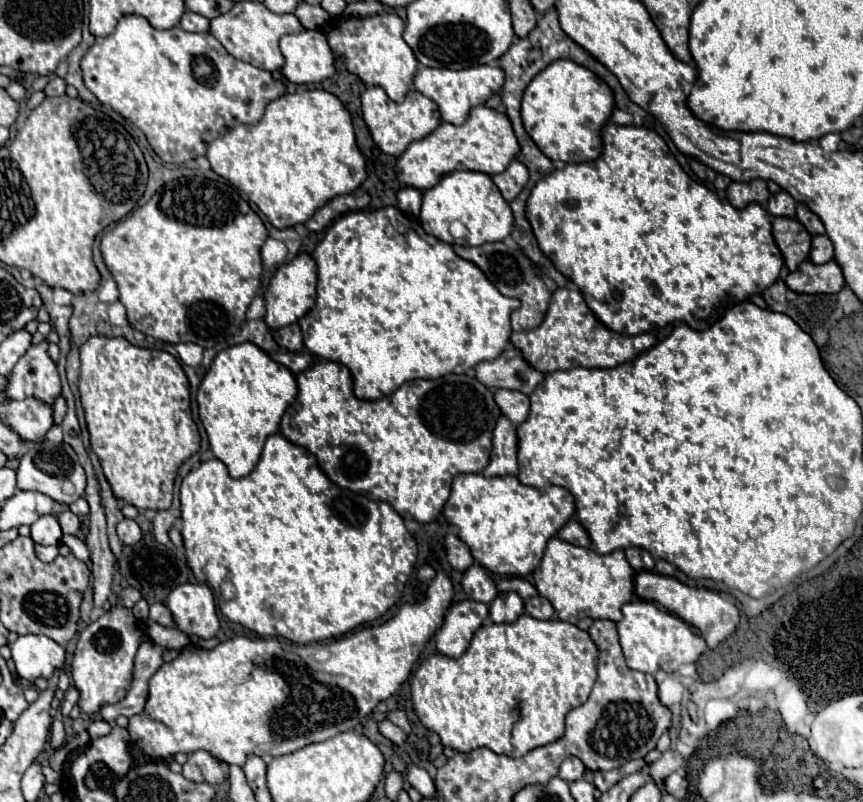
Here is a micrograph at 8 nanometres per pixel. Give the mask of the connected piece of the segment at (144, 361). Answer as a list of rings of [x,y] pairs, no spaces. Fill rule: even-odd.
[[[89,338],[81,346],[79,392],[91,434],[91,446],[103,464],[103,472],[113,488],[113,494],[135,508],[167,510],[173,500],[177,468],[193,456],[201,444],[201,434],[191,412],[189,380],[177,358],[165,350],[133,346],[125,338]]]

